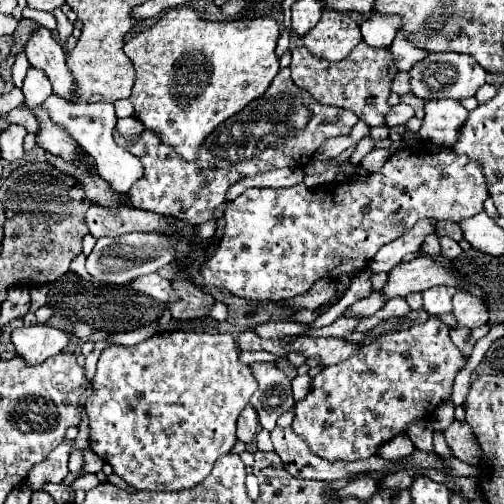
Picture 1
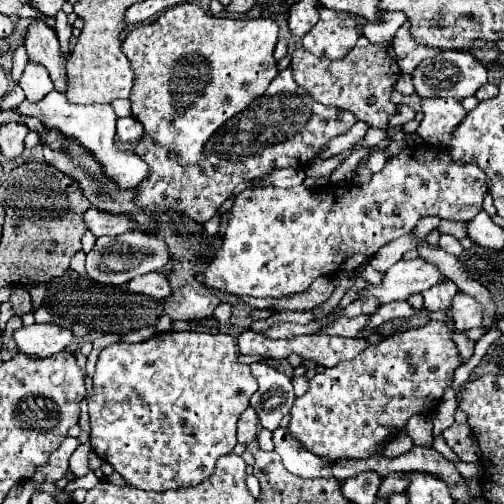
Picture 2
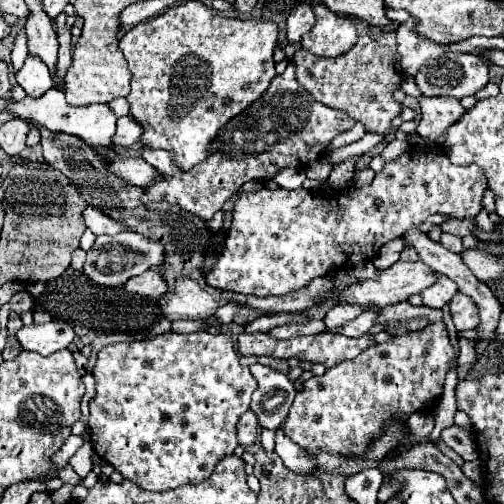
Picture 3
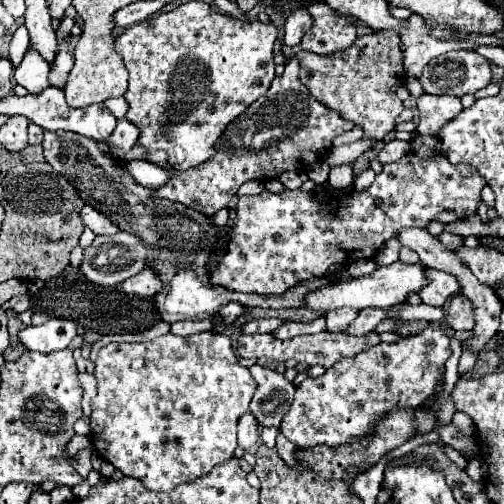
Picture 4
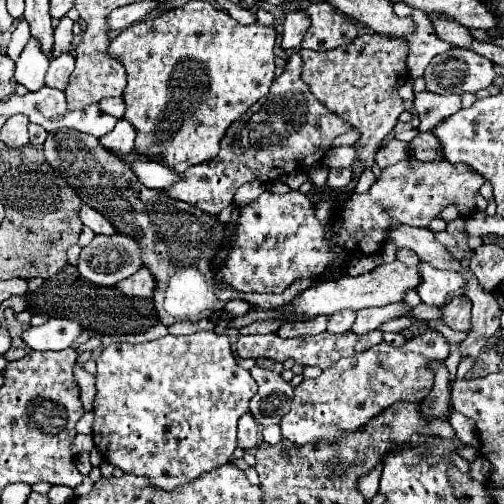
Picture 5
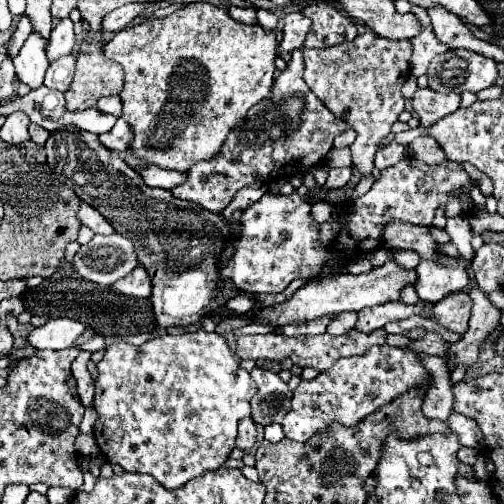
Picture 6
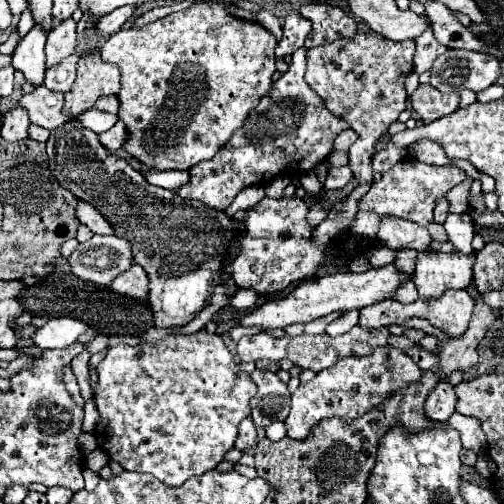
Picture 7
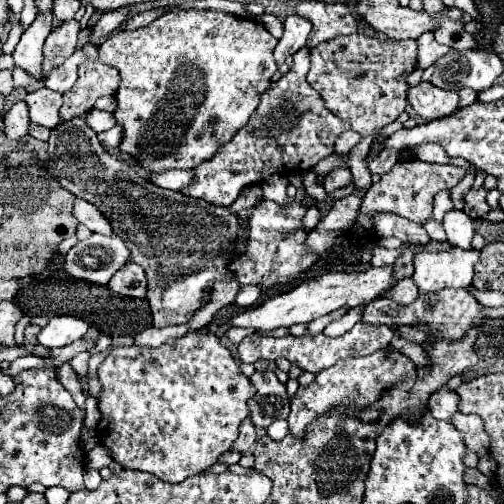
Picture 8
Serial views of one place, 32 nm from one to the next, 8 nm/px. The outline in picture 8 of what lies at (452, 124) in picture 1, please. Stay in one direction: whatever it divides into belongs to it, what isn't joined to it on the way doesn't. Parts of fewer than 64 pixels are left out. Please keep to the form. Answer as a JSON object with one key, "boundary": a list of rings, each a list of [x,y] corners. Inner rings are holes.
{"boundary":[[[420,82],[406,90],[408,102],[418,116],[426,120],[444,118],[458,108],[458,94],[452,90],[436,88],[432,82]]]}

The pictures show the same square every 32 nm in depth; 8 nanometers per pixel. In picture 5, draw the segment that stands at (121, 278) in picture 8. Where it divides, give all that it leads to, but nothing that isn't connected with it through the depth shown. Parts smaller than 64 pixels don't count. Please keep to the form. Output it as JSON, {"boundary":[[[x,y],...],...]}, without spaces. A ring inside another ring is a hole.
{"boundary":[[[140,268],[136,274],[120,280],[116,284],[116,288],[120,292],[124,292],[126,296],[140,296],[140,298],[150,298],[152,290],[156,288],[156,282],[152,280],[152,274],[148,272],[148,268]]]}

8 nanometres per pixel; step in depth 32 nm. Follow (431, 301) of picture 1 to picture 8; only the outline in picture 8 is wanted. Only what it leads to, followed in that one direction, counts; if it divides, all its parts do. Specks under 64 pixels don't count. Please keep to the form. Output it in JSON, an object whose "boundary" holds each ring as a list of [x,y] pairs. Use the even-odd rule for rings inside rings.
{"boundary":[[[452,246],[440,252],[420,252],[414,256],[414,282],[420,294],[442,288],[468,288],[472,284],[474,266],[480,260],[480,250]]]}

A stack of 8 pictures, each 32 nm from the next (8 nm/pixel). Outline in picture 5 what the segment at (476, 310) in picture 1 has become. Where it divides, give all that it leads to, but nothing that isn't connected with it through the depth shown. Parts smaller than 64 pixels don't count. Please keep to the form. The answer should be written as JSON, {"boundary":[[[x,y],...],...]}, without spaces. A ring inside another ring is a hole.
{"boundary":[[[458,294],[458,296],[450,298],[448,302],[444,302],[440,306],[440,320],[446,326],[450,326],[452,330],[468,332],[468,328],[470,328],[470,308],[472,308],[472,302],[468,300],[468,296]]]}

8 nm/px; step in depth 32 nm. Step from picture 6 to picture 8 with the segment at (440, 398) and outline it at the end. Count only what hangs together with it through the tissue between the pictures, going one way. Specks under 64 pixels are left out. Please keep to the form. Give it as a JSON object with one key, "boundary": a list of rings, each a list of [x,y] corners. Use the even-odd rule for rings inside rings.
{"boundary":[[[440,388],[440,392],[436,392],[432,400],[428,400],[428,408],[432,408],[432,416],[436,416],[438,420],[450,420],[458,412],[458,402],[460,398],[456,392]]]}

